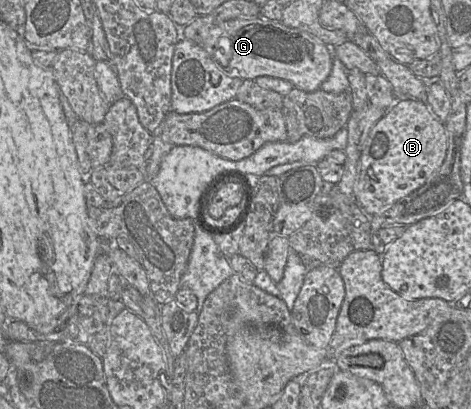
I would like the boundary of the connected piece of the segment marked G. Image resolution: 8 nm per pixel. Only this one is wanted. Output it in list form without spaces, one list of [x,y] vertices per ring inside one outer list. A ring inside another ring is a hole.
[[[252,17],[252,18],[235,18],[228,21],[223,21],[214,25],[206,25],[200,29],[201,36],[201,47],[208,53],[212,62],[217,66],[220,72],[224,72],[230,78],[241,78],[243,80],[250,79],[255,80],[257,77],[269,76],[282,80],[289,81],[293,84],[295,88],[303,90],[305,92],[313,92],[320,89],[321,84],[328,78],[332,70],[333,62],[333,50],[331,47],[325,45],[318,39],[309,35],[308,33],[301,31],[299,29],[294,29],[285,26],[280,21],[275,21],[262,17]]]

